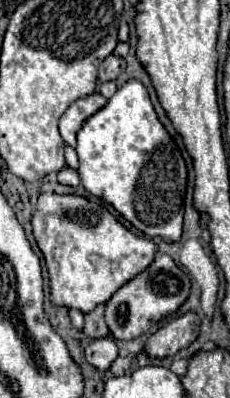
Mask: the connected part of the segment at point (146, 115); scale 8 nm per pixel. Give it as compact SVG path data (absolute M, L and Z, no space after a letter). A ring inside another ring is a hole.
M126 81L98 113L82 123L76 153L80 157L80 183L88 193L112 203L148 237L180 239L188 169L176 141L158 121L142 81Z

